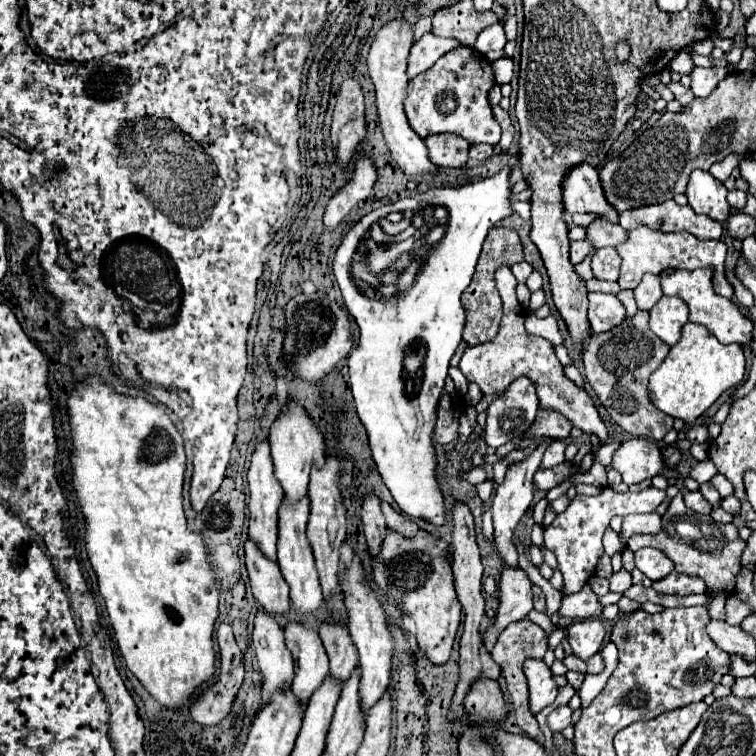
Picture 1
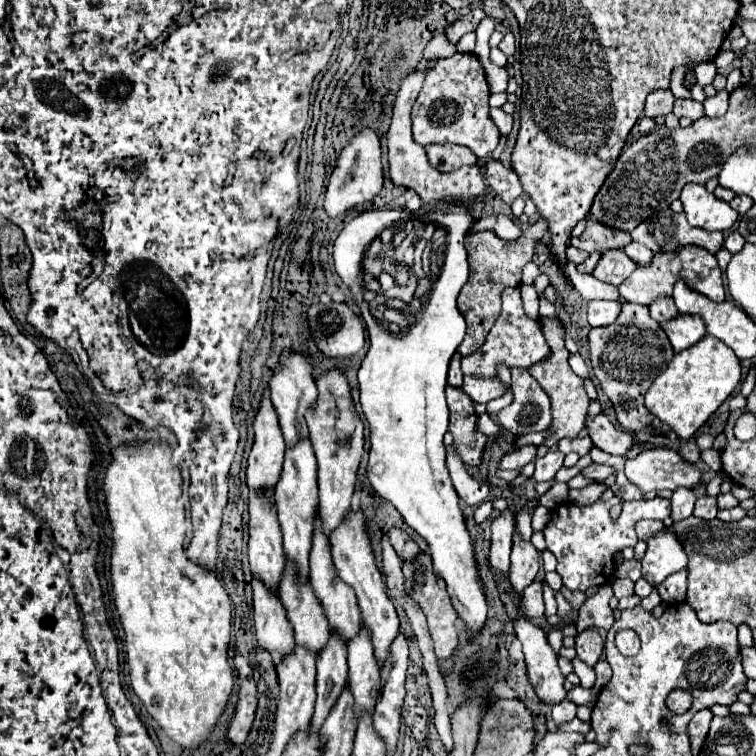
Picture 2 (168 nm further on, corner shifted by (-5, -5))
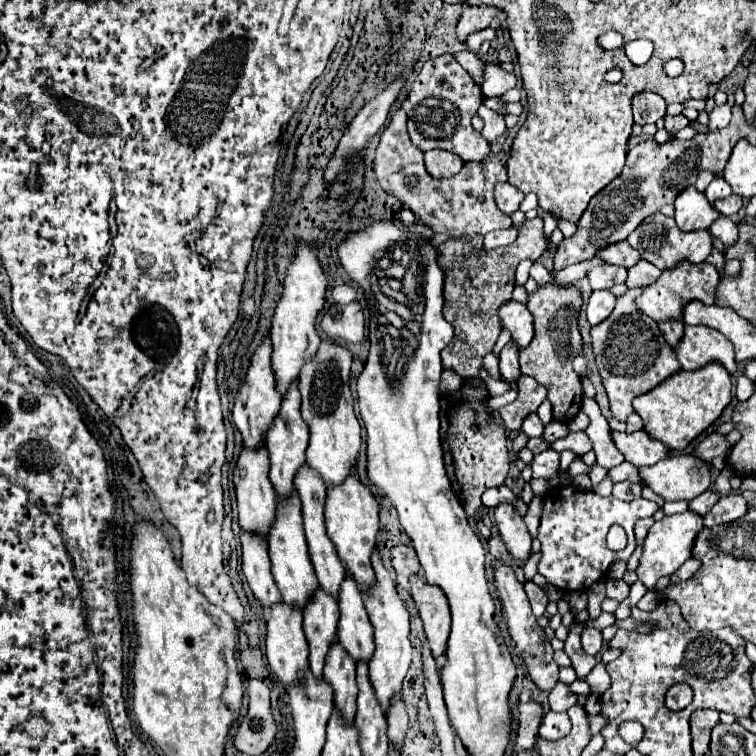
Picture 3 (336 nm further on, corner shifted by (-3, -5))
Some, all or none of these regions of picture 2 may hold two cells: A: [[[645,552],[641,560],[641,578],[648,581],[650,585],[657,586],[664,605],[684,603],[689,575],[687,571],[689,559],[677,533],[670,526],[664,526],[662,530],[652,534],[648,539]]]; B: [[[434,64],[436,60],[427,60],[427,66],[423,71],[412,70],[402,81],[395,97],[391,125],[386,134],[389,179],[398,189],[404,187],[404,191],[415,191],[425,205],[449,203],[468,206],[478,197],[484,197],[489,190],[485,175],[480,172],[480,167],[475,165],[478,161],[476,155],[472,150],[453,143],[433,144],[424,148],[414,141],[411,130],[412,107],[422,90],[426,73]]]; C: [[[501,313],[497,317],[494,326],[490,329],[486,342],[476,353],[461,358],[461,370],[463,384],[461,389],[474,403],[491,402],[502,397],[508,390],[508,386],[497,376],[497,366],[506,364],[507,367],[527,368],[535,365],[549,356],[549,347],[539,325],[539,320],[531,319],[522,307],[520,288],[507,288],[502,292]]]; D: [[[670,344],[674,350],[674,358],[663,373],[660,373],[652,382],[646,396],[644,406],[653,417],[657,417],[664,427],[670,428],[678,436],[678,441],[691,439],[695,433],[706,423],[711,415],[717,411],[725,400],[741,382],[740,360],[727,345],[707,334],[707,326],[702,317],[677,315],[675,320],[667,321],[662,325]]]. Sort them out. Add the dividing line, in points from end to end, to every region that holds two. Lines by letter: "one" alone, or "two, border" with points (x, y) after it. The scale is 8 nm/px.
A: two, border (686, 569), (676, 570), (656, 585)
B: two, border (425, 148), (428, 161), (442, 172), (474, 164)
C: two, border (463, 376), (465, 374), (496, 376)
D: two, border (707, 335), (690, 347), (675, 354)

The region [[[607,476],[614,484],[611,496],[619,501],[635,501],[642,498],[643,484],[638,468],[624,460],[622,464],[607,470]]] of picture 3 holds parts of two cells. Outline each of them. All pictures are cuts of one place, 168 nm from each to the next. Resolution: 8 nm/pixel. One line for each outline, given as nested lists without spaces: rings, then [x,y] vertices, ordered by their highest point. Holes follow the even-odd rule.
[[[626,460],[622,464],[607,470],[607,476],[613,484],[627,480],[633,481],[633,483],[641,483],[638,468]]]
[[[624,481],[615,483],[611,496],[619,501],[635,501],[635,499],[642,498],[643,484],[633,483],[633,481]]]

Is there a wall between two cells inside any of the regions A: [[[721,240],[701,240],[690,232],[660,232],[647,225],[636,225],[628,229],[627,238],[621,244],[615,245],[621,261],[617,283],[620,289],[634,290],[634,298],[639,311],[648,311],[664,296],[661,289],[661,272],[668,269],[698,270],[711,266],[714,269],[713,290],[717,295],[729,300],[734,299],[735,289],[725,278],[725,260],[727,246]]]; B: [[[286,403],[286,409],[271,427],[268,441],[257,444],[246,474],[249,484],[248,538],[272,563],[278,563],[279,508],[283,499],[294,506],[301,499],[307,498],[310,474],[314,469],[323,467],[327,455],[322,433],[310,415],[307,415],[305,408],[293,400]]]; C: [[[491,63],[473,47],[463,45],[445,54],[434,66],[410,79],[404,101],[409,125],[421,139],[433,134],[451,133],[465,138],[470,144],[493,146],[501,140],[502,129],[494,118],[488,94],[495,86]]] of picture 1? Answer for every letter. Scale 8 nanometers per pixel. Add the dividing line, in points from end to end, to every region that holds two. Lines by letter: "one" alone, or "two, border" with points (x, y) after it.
A: two, border (659, 275), (646, 273), (638, 281), (634, 289)
B: two, border (268, 440), (273, 474), (282, 489), (284, 498)
C: one

